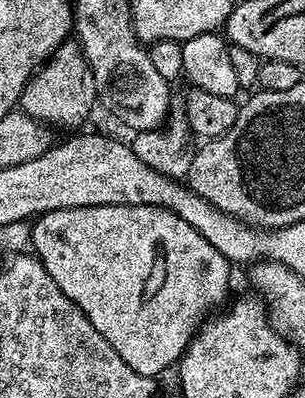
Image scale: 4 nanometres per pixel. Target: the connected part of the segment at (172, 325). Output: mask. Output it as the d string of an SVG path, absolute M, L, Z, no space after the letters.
M106 205L51 211L31 224L30 247L46 273L54 277L58 289L62 289L62 293L86 313L90 325L114 345L114 353L118 353L134 373L142 373L149 381L179 360L209 312L225 306L232 287L233 264L222 257L198 229L186 225L182 217L164 207Z

